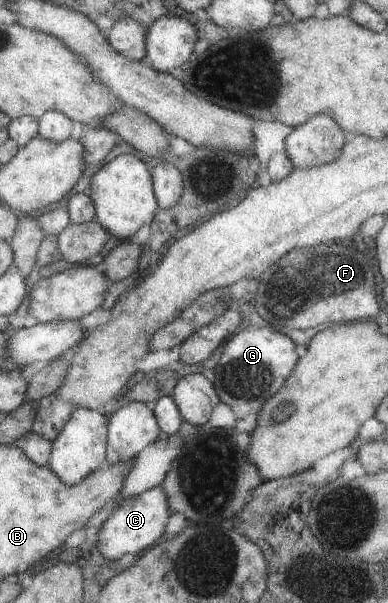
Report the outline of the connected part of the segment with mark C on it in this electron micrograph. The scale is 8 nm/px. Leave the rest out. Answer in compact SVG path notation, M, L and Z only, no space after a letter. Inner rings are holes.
M159 486L152 487L139 495L123 498L117 505L118 507L112 512L103 514L98 519L96 547L103 559L112 562L125 556L133 557L166 537L163 530L171 512Z

